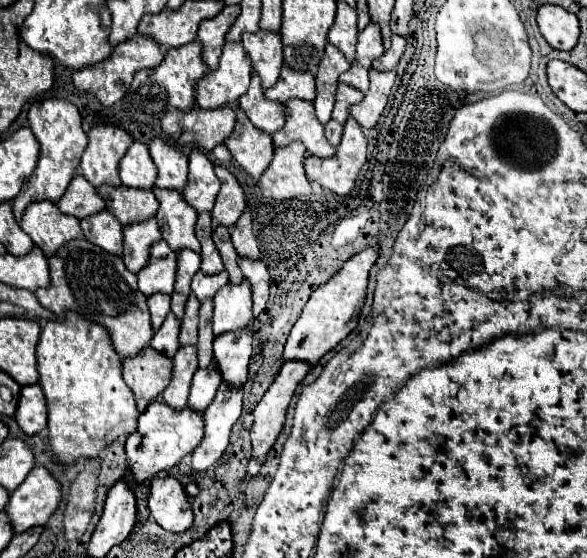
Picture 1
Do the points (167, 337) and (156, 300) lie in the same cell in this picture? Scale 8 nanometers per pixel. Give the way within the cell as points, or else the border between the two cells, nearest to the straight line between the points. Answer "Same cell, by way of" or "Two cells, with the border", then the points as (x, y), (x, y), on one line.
Two cells, with the border (154, 331), (159, 330), (159, 328), (163, 325), (165, 318), (169, 315), (170, 311)

